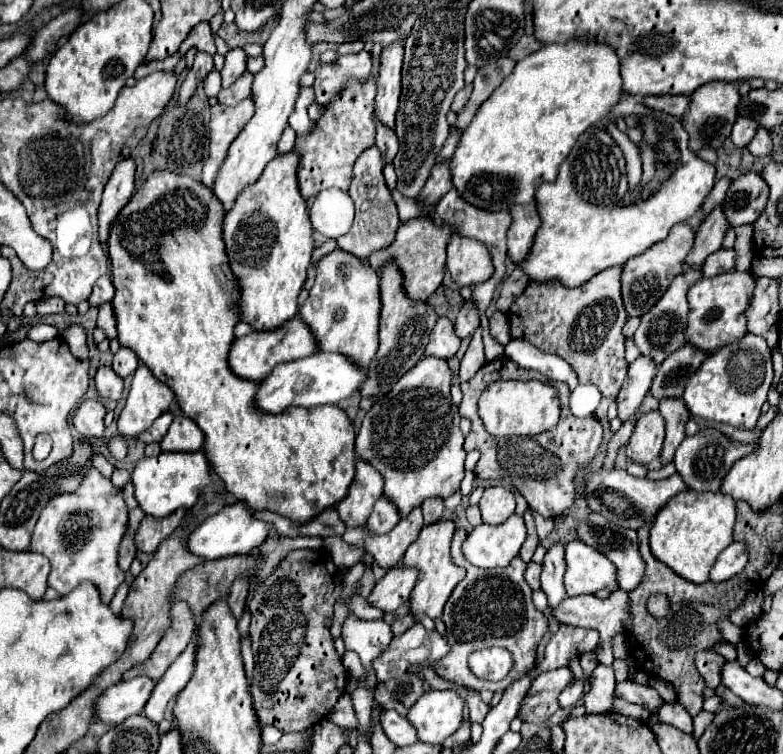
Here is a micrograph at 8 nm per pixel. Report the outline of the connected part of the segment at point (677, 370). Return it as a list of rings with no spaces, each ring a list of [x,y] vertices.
[[[683,346],[681,350],[673,352],[659,368],[657,376],[653,378],[651,394],[655,398],[681,398],[687,386],[687,380],[697,372],[705,356],[711,352],[697,350],[695,346]]]

